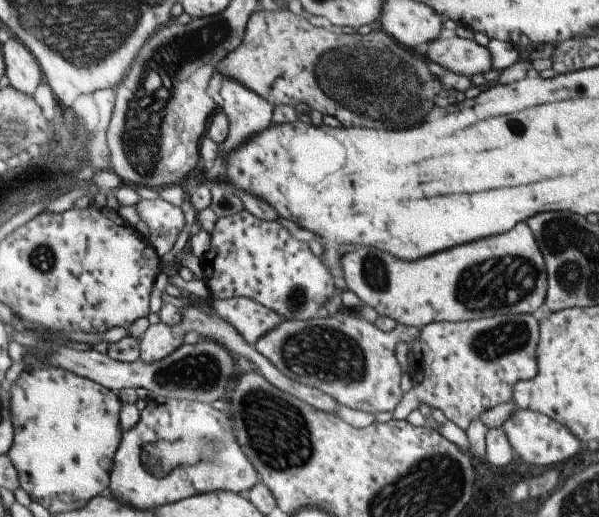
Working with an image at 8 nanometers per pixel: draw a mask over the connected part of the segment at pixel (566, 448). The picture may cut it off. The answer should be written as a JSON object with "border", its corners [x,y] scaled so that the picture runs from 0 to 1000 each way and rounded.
{"border":[[[860,791],[841,822],[843,838],[850,845],[851,868],[866,882],[870,892],[883,899],[903,899],[903,903],[930,901],[937,892],[957,884],[963,868],[973,865],[972,857],[955,836],[942,824],[930,818],[930,812],[920,810],[908,799],[895,795]]]}

